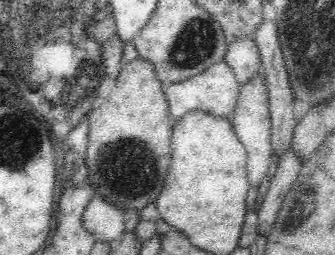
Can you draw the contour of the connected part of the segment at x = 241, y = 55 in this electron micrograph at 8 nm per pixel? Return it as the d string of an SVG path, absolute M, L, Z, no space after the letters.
M255 37L235 38L227 48L224 61L233 69L237 84L243 88L259 72L261 56Z

